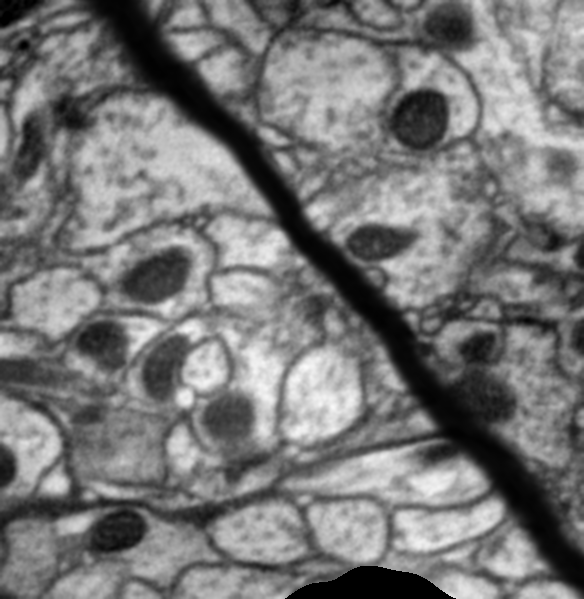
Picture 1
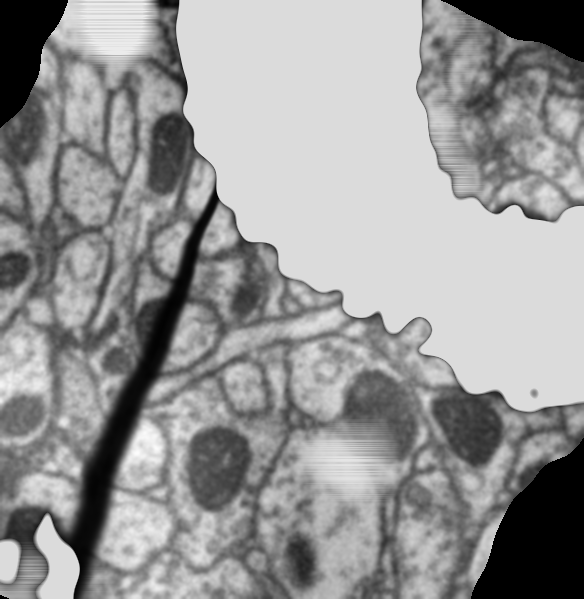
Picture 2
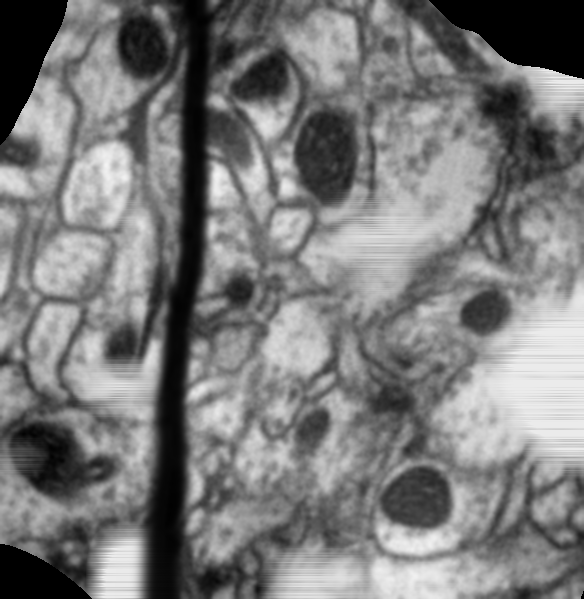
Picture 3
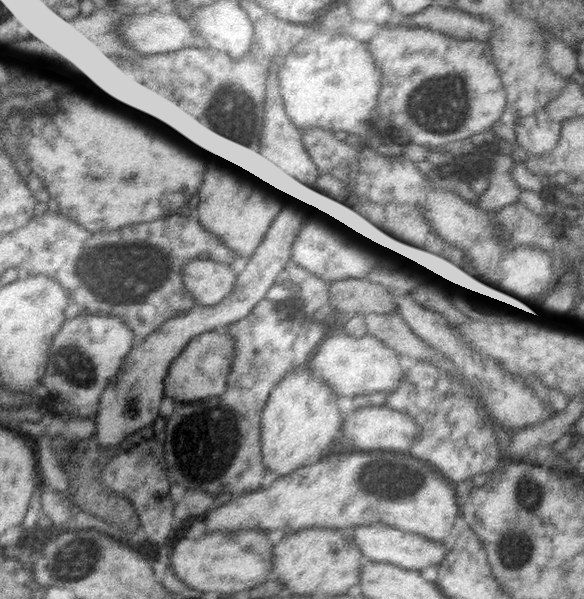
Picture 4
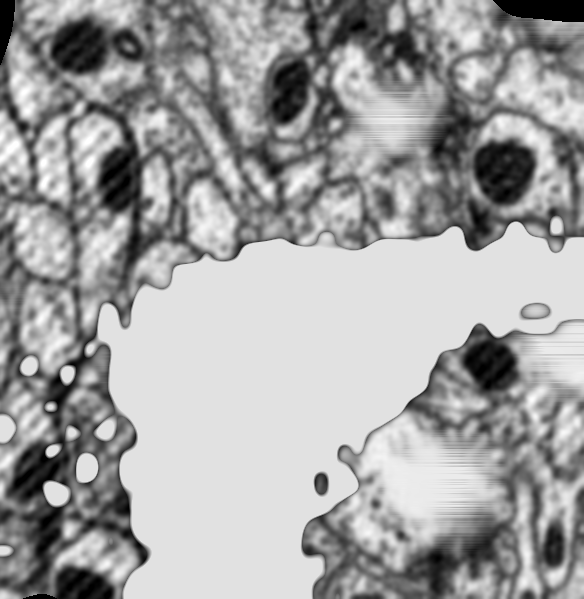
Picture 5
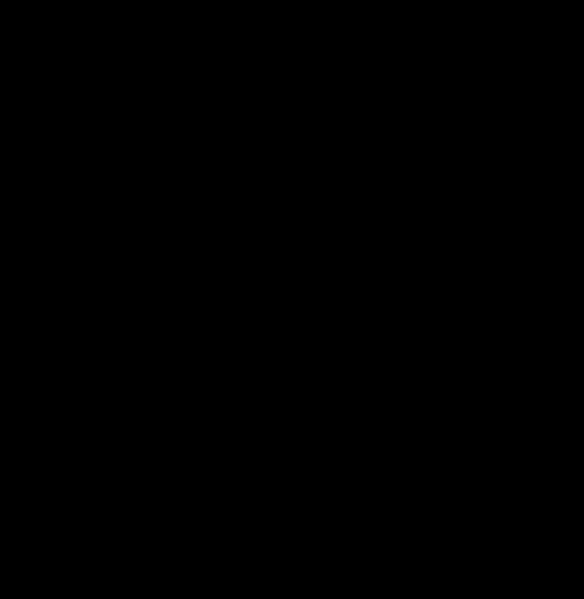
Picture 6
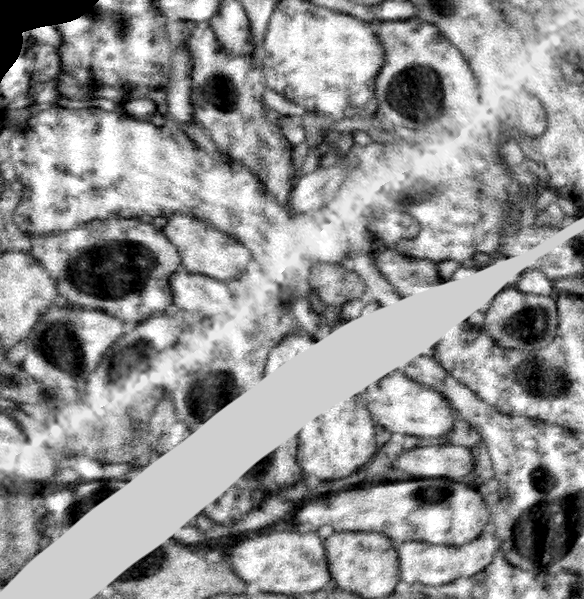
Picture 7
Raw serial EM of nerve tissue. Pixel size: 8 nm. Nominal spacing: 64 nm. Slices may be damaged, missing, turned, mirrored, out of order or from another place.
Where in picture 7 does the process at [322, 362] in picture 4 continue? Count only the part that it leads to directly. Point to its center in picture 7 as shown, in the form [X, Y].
[395, 402]

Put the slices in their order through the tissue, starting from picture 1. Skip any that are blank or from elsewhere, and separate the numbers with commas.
1, 7, 3, 5, 4, 2

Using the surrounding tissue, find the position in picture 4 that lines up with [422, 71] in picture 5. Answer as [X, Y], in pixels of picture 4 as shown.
[538, 189]

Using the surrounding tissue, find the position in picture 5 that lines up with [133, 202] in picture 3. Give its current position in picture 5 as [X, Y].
[81, 319]

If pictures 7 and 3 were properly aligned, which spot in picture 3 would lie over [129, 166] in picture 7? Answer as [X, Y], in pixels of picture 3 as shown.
[426, 204]

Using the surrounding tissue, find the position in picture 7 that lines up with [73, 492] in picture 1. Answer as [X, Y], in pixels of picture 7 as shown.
[55, 472]

